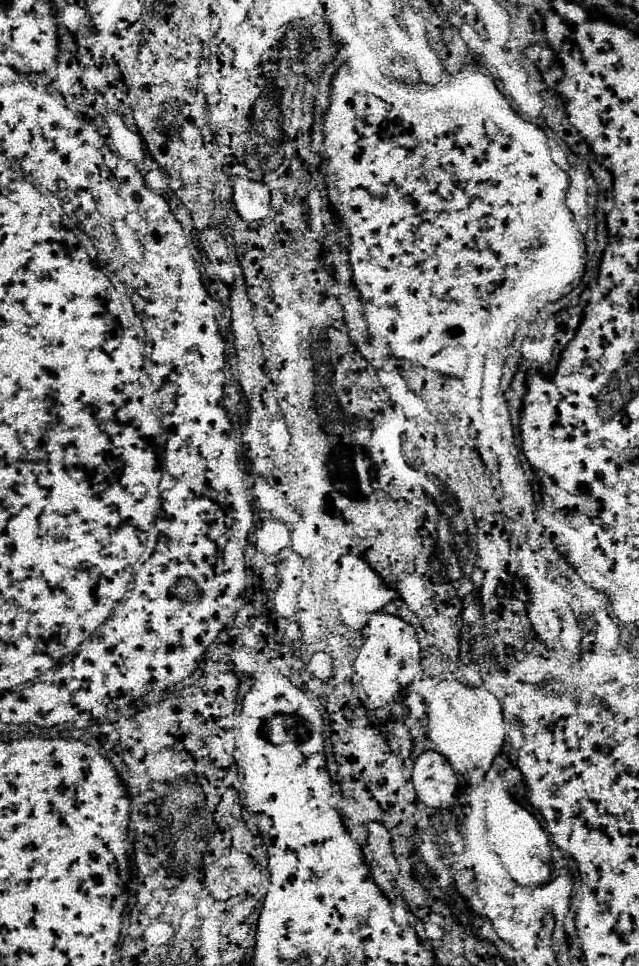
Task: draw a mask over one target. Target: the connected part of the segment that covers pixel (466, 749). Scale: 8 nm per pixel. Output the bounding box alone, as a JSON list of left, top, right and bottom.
[427,678,505,774]

